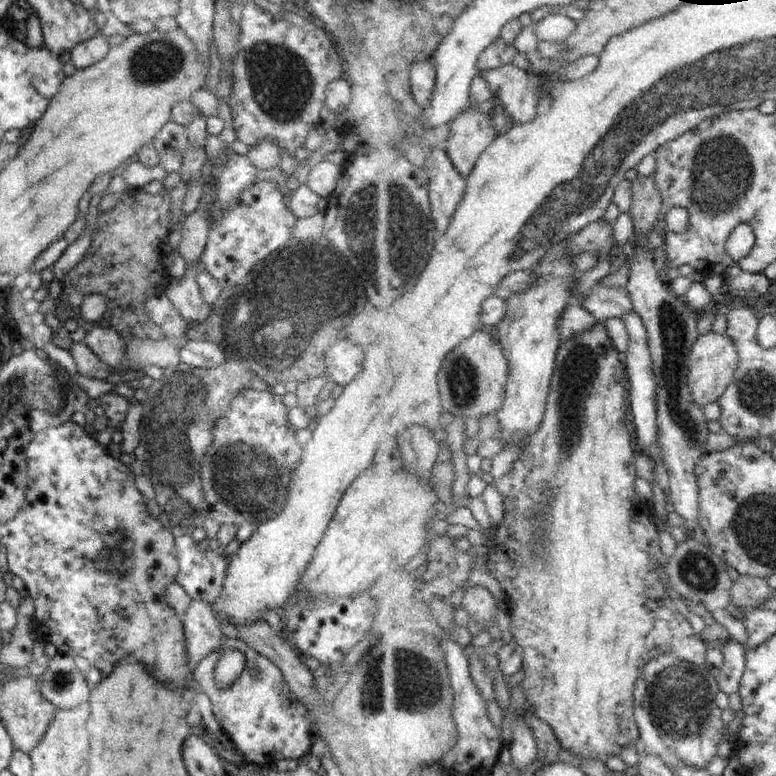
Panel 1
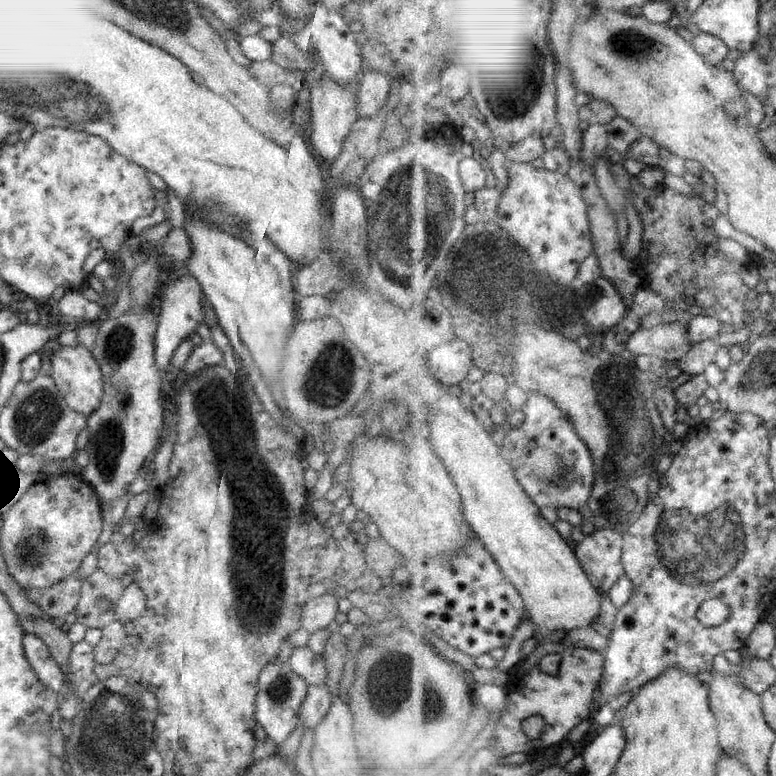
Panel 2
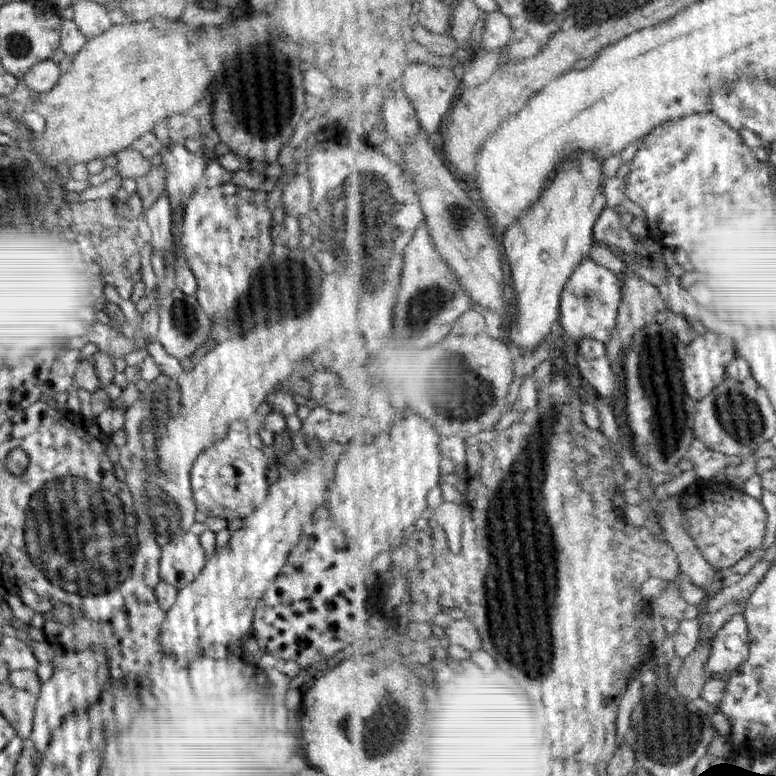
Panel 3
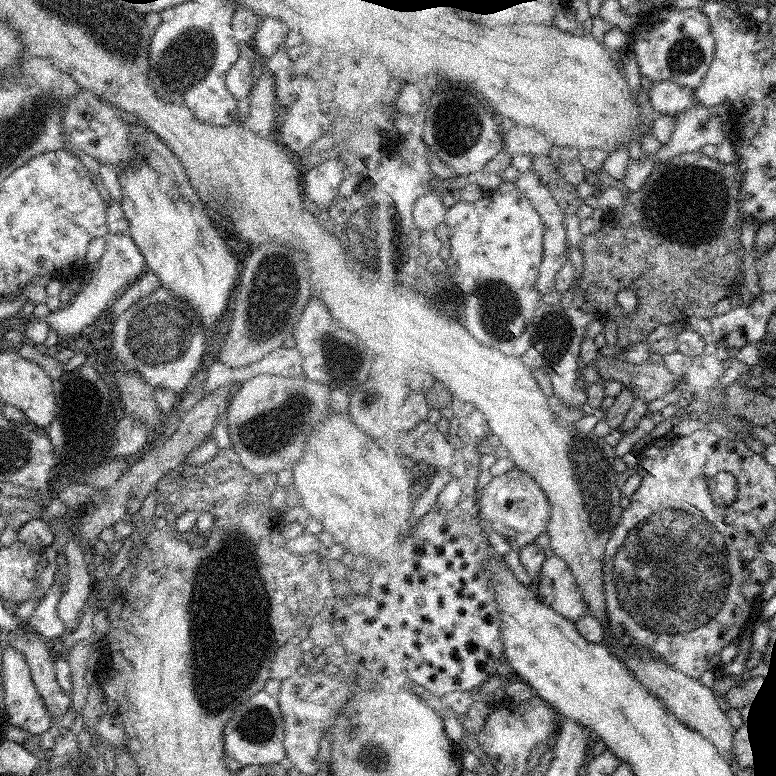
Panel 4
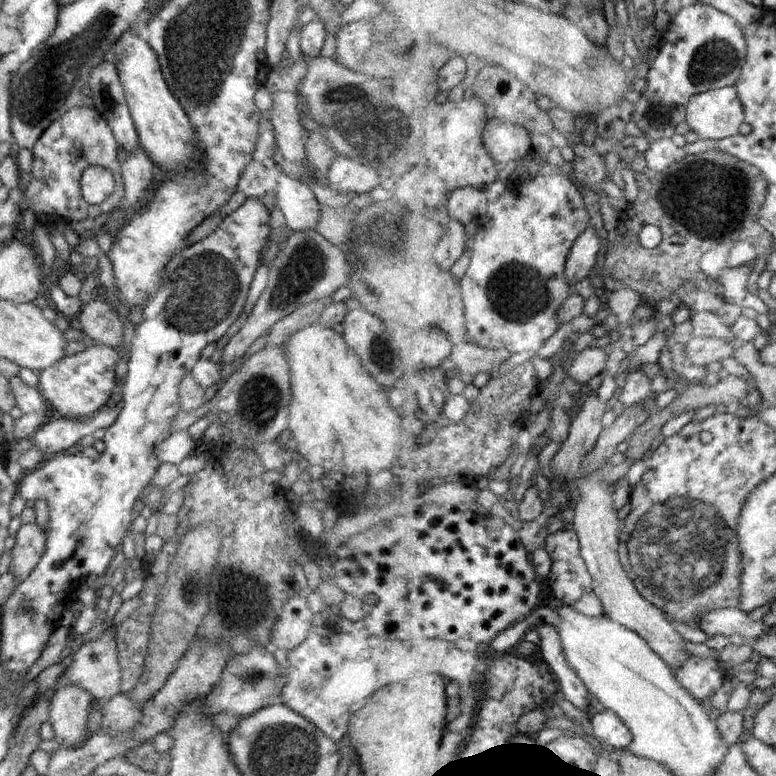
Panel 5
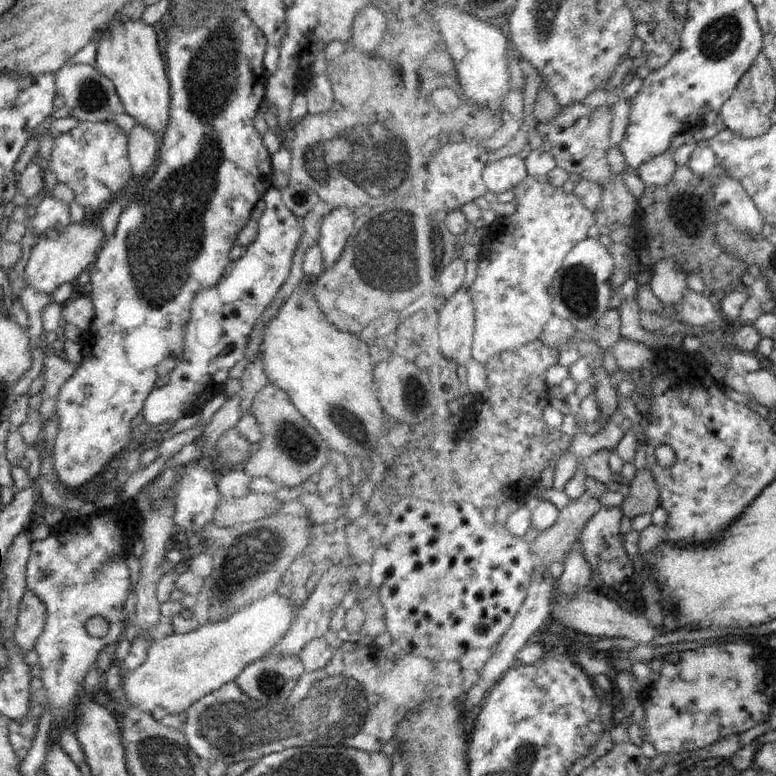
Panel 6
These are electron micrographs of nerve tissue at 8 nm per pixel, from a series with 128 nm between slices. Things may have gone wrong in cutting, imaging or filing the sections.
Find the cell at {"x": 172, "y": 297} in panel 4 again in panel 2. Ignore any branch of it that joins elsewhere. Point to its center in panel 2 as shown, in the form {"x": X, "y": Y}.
{"x": 182, "y": 311}

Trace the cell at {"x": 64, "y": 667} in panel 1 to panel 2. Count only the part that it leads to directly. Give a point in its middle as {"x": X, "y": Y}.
{"x": 759, "y": 675}

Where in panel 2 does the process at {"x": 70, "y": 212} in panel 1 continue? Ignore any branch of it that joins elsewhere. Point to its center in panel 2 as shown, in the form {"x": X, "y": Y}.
{"x": 654, "y": 78}

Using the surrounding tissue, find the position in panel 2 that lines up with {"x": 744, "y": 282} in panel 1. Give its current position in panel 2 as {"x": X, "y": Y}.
{"x": 52, "y": 302}

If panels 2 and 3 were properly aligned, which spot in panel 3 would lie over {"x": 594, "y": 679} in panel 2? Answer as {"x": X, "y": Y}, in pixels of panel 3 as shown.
{"x": 187, "y": 682}

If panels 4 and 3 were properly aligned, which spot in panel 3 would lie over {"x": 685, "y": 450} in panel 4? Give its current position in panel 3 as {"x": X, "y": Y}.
{"x": 54, "y": 425}

